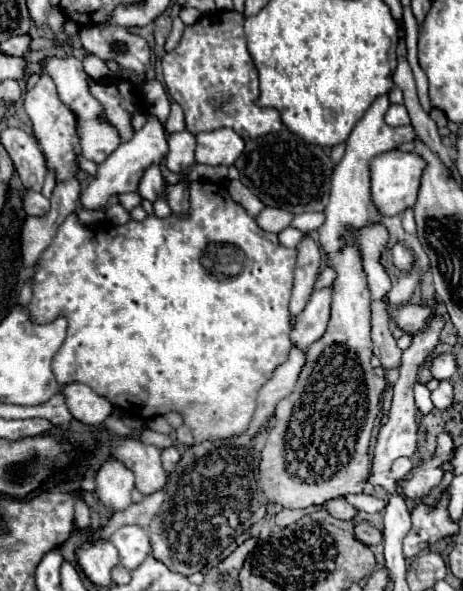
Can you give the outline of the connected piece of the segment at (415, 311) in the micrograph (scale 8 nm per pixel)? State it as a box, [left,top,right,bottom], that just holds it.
[384,298,434,334]

